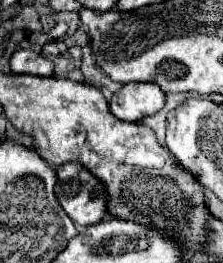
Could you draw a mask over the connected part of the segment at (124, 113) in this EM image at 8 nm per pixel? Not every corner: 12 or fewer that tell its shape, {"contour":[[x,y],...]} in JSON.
{"contour":[[155,83],[123,85],[109,101],[121,121],[141,121],[165,105]]}

